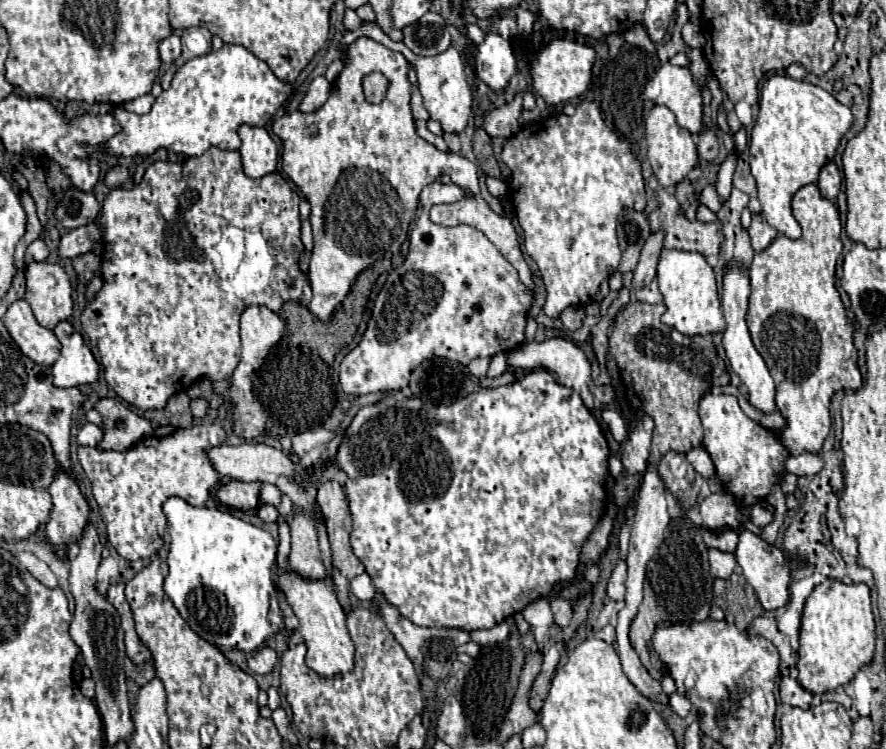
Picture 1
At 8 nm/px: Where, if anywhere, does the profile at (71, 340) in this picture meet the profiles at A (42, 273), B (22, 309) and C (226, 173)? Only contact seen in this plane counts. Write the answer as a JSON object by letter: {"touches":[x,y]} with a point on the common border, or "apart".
{"A":{"touches":[60,322]},"B":{"touches":[60,347]},"C":{"touches":[100,365]}}

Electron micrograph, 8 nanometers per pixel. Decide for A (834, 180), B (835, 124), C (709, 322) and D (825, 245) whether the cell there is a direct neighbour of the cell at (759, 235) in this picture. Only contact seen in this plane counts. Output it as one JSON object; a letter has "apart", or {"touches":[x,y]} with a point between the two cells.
{"A":"apart","B":{"touches":[769,223]},"C":"apart","D":{"touches":[767,246]}}

